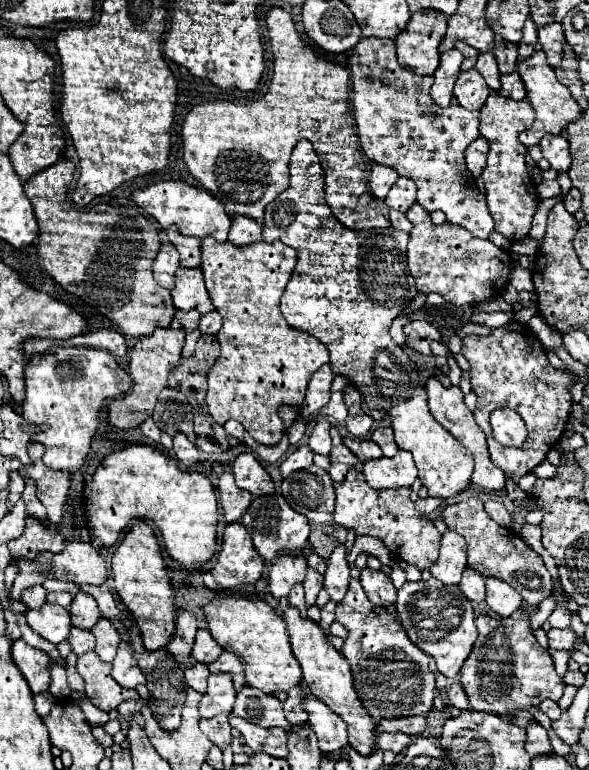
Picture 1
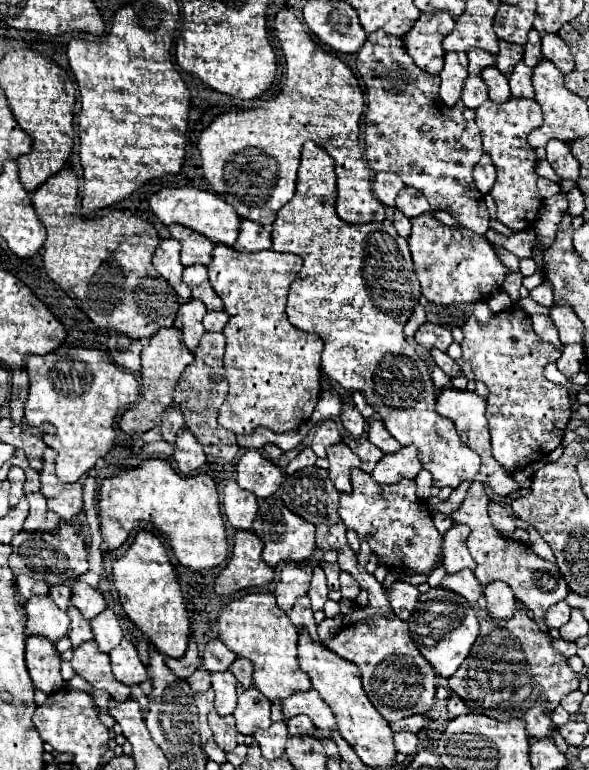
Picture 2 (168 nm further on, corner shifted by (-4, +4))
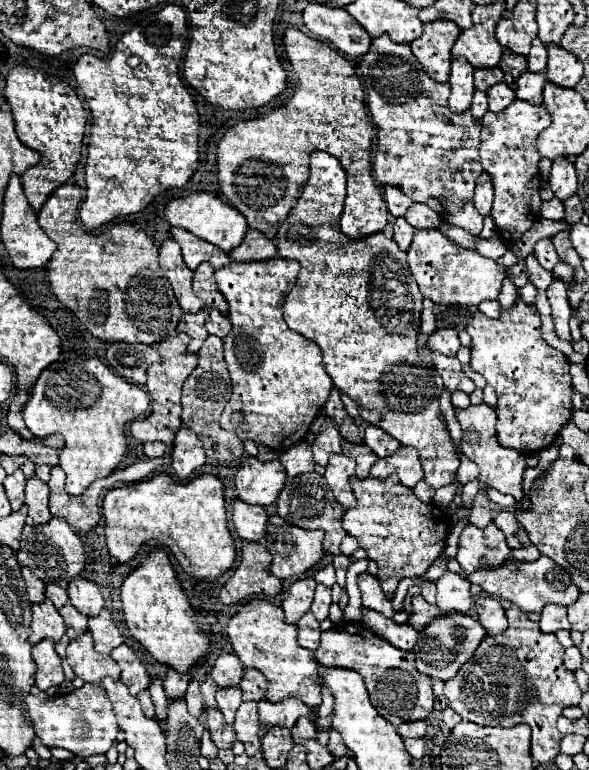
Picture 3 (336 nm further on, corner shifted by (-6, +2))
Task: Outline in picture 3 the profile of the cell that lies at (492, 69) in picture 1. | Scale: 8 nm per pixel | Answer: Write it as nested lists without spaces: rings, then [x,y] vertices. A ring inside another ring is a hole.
[[[500,82],[498,86],[492,86],[486,94],[488,94],[488,110],[490,112],[502,112],[516,98],[514,90],[510,90],[504,82]]]

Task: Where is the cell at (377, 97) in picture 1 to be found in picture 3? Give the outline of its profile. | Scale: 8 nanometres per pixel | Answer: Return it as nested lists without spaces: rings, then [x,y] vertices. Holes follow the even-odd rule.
[[[380,36],[372,42],[368,54],[360,58],[360,76],[368,94],[368,110],[376,126],[376,148],[374,148],[374,176],[382,186],[396,186],[408,198],[420,204],[428,204],[440,218],[452,226],[460,226],[470,234],[478,236],[482,230],[484,218],[474,210],[474,186],[478,176],[484,172],[478,156],[480,146],[480,128],[476,118],[470,112],[452,112],[448,108],[450,86],[434,82],[414,58],[408,44],[394,44],[390,38]]]

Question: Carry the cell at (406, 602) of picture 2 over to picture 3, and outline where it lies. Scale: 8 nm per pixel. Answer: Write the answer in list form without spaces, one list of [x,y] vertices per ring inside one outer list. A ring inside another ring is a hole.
[[[420,594],[418,596],[414,596],[412,598],[412,618],[410,618],[410,624],[412,624],[412,628],[414,630],[424,630],[434,618],[438,618],[438,616],[444,616],[442,614],[442,610],[438,608],[438,606],[432,606],[432,604],[428,604]]]

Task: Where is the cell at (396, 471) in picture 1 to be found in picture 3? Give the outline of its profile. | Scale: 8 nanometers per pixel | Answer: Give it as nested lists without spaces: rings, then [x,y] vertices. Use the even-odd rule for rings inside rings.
[[[400,446],[392,456],[376,460],[376,464],[370,470],[370,476],[376,478],[386,478],[390,474],[398,474],[400,482],[406,488],[414,488],[424,478],[418,452],[410,446]]]

